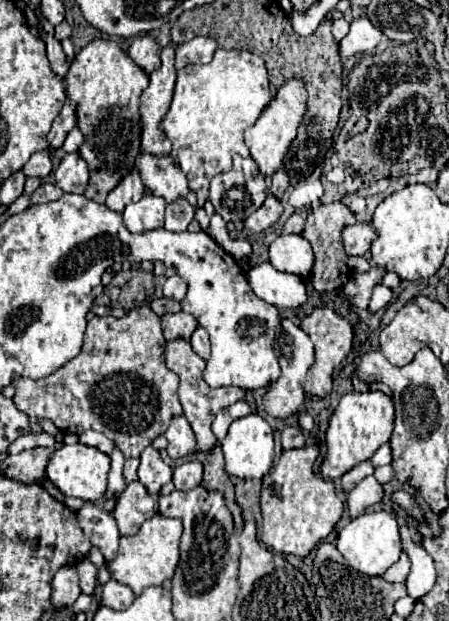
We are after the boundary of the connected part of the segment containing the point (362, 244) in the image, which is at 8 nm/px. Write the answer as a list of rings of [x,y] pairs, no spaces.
[[[366,223],[348,225],[342,231],[342,243],[344,243],[346,255],[364,255],[370,249],[374,239],[376,239],[374,227],[366,225]]]

